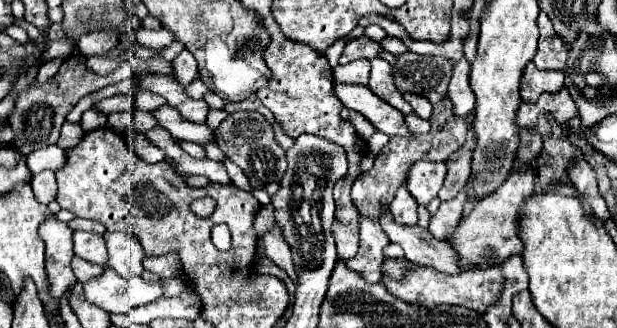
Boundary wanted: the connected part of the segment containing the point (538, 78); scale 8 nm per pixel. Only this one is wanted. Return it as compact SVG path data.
M533 62L527 64L523 72L523 82L521 82L521 98L523 102L537 102L537 98L543 92L557 92L565 84L563 72L547 72L547 70L537 70Z

